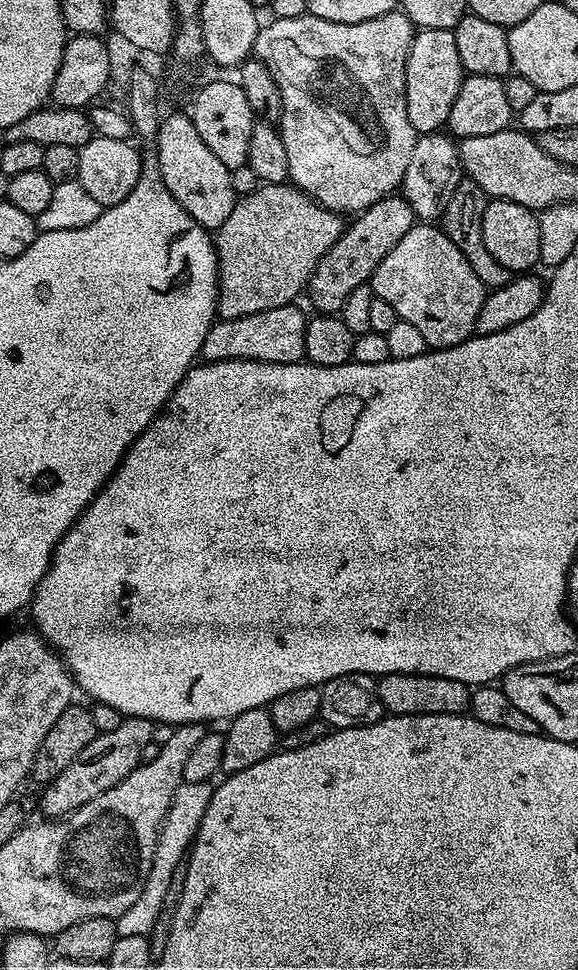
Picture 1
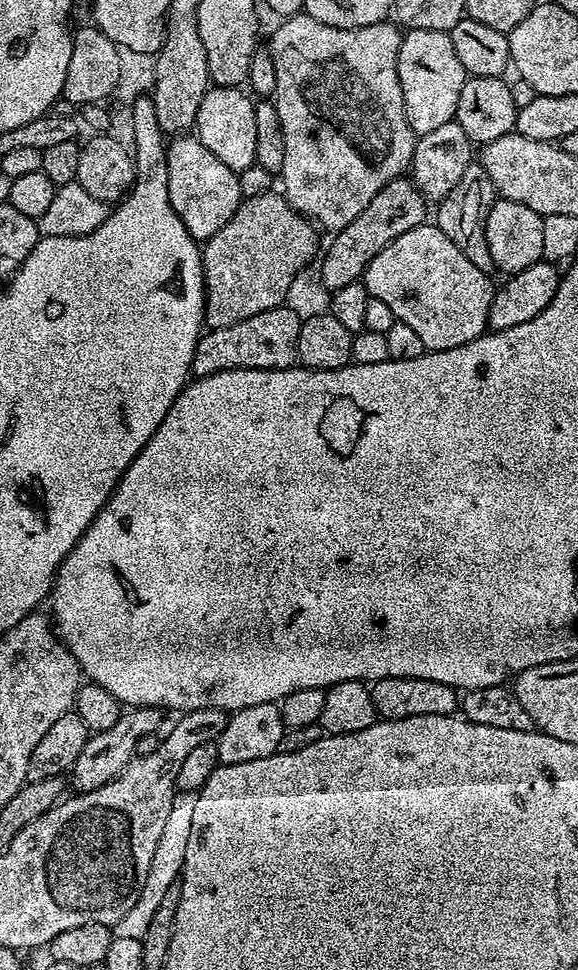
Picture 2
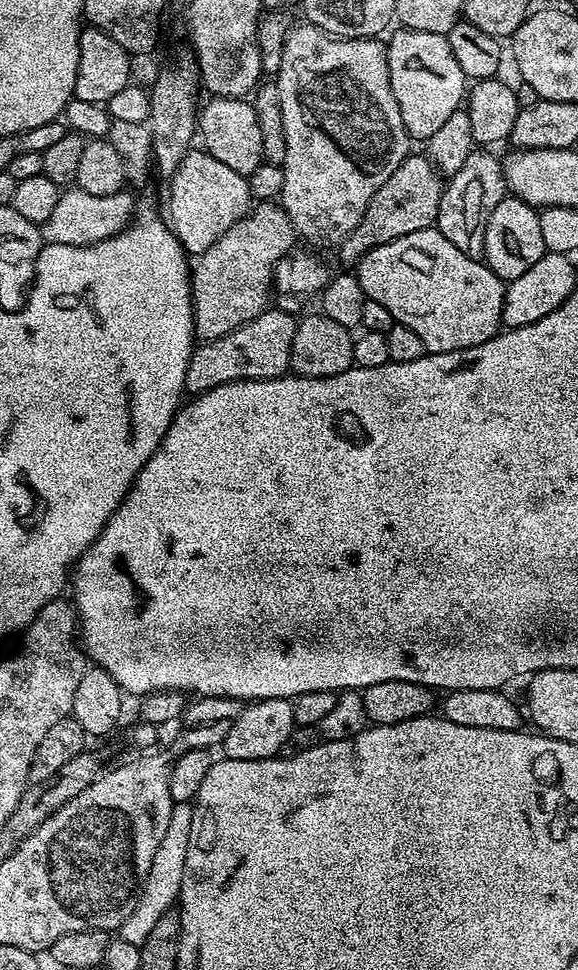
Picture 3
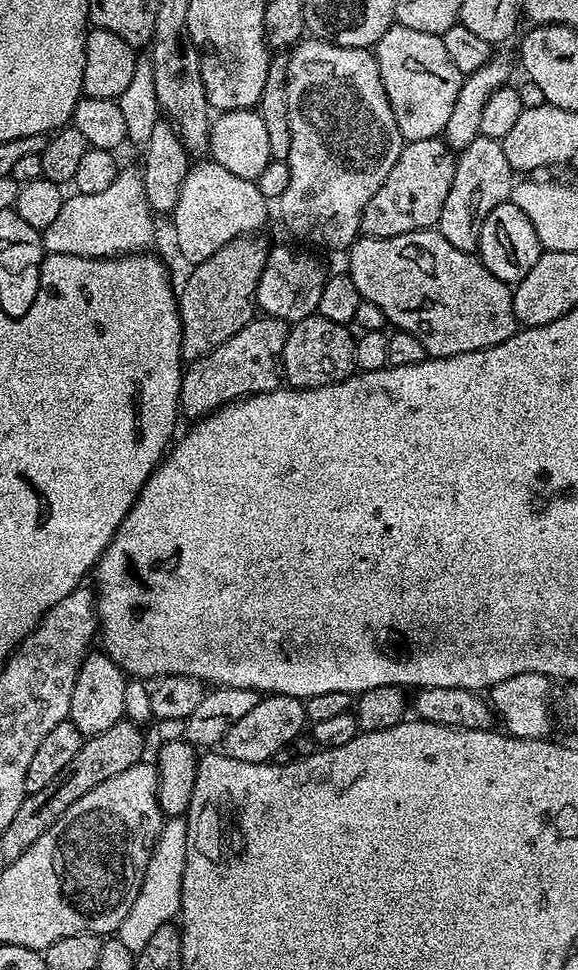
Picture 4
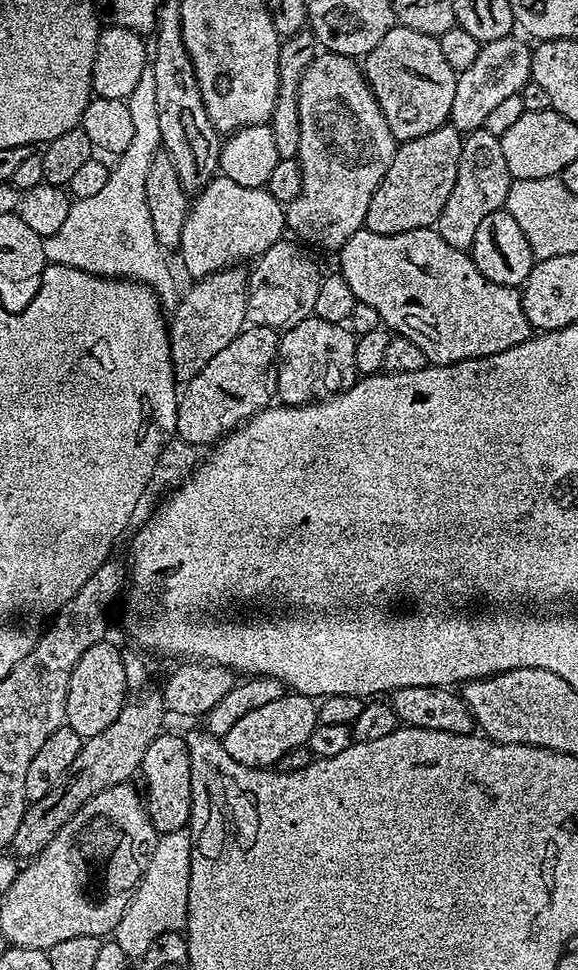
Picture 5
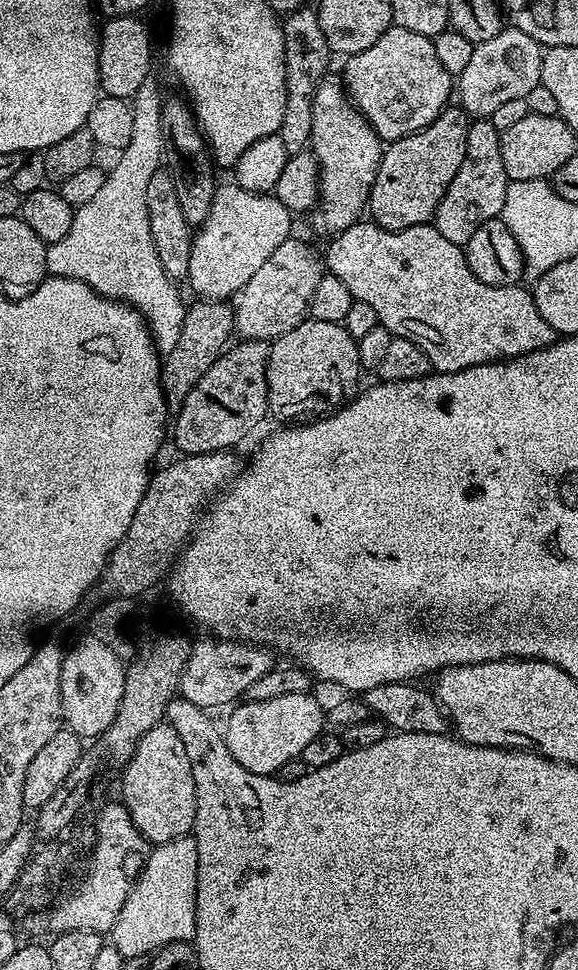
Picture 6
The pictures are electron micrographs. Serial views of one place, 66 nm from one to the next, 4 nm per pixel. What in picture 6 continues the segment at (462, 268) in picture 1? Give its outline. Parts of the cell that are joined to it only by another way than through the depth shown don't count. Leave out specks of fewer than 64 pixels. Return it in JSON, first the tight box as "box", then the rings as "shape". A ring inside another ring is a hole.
{"box":[326,222,558,372],"shape":[[[357,222],[351,224],[346,230],[342,230],[337,236],[331,237],[327,241],[328,254],[326,252],[326,268],[331,275],[342,278],[342,283],[350,290],[353,300],[361,300],[369,304],[377,313],[380,319],[380,325],[383,328],[389,328],[393,336],[401,336],[410,342],[414,342],[426,354],[426,358],[438,372],[457,372],[458,370],[466,370],[470,366],[478,366],[479,364],[495,364],[497,360],[515,360],[518,356],[525,356],[534,350],[542,350],[549,348],[555,344],[558,339],[557,332],[552,329],[550,322],[546,322],[546,318],[542,318],[542,314],[538,314],[538,306],[534,302],[531,291],[520,284],[511,284],[510,286],[490,286],[486,282],[482,282],[474,274],[474,270],[470,270],[468,258],[465,249],[461,245],[450,242],[447,238],[442,238],[442,234],[438,234],[438,230],[432,224],[419,224],[413,228],[406,230],[398,230],[397,232],[388,232],[385,228],[380,228],[375,222]]]}

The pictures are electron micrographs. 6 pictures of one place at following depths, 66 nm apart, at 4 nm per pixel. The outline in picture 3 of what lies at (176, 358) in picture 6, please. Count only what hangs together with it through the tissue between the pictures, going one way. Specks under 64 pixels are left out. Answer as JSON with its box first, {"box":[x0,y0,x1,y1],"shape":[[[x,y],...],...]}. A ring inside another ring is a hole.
{"box":[191,202,297,341],"shape":[[[260,202],[249,207],[248,213],[238,222],[234,222],[234,226],[230,226],[230,230],[226,230],[226,234],[222,234],[222,238],[218,238],[218,242],[210,246],[210,250],[195,257],[191,265],[193,333],[201,341],[217,340],[230,334],[230,330],[250,322],[250,318],[258,318],[258,314],[262,314],[265,308],[269,307],[268,295],[272,296],[274,292],[275,266],[293,251],[292,243],[297,243],[297,240],[296,231],[292,229],[292,223],[279,203]]]}

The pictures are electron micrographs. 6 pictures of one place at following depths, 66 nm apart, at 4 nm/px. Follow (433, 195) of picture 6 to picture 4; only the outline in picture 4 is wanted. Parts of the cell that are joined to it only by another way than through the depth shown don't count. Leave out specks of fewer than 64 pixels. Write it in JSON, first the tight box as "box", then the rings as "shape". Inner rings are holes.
{"box":[361,139,457,238],"shape":[[[443,139],[407,141],[402,154],[398,154],[398,162],[394,162],[394,170],[386,174],[386,182],[382,182],[374,198],[370,198],[362,214],[361,233],[390,238],[435,229],[440,222],[442,206],[446,206],[446,194],[450,194],[454,182],[456,158],[457,153]]]}

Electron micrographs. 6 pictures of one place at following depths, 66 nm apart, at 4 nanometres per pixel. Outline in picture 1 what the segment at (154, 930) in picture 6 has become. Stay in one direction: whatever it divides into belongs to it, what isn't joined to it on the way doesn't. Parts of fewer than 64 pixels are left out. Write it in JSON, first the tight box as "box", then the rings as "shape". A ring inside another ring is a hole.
{"box":[115,782,213,937],"shape":[[[181,782],[178,786],[178,790],[172,796],[164,821],[160,824],[160,833],[156,836],[154,854],[150,862],[150,870],[146,874],[146,882],[142,886],[142,894],[138,894],[130,910],[126,910],[115,919],[117,936],[138,934],[151,937],[154,926],[162,914],[162,901],[166,889],[170,886],[170,877],[174,875],[178,862],[186,858],[198,826],[204,821],[204,814],[212,800],[213,791],[213,785],[209,782],[190,782],[189,784]]]}

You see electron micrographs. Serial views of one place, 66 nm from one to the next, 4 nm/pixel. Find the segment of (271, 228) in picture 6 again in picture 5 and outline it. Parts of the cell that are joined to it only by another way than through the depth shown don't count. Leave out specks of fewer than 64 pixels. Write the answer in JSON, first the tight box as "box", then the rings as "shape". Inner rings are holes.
{"box":[178,174,285,278],"shape":[[[222,174],[213,176],[211,182],[203,190],[195,193],[188,209],[186,224],[182,226],[178,255],[180,255],[181,262],[184,263],[185,270],[192,275],[192,278],[199,278],[214,274],[237,262],[244,262],[240,260],[250,259],[249,261],[251,261],[253,258],[259,258],[268,247],[274,246],[285,235],[284,209],[285,205],[278,203],[268,193],[267,187],[241,186],[238,182],[230,182],[230,178],[226,178]]]}

